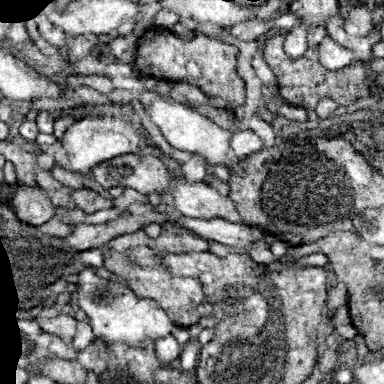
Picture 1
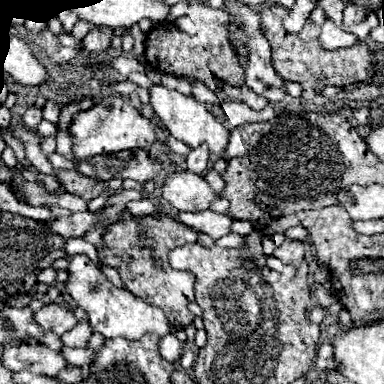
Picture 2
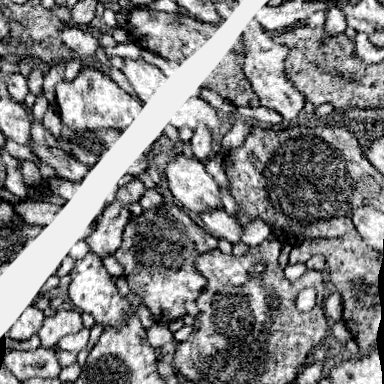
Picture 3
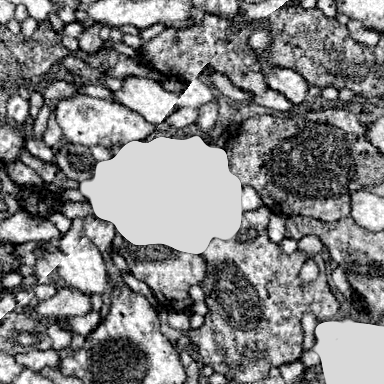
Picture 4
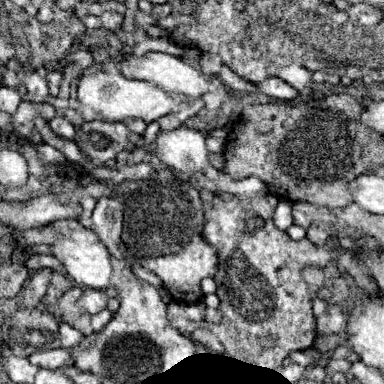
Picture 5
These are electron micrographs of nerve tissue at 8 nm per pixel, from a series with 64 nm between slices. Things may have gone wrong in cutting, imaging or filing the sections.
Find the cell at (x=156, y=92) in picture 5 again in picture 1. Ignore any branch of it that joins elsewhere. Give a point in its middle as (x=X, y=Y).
(x=94, y=141)

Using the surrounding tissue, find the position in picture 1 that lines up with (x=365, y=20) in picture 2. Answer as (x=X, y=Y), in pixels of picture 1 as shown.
(x=368, y=35)

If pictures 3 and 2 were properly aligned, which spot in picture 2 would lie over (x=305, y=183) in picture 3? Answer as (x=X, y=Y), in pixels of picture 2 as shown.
(x=290, y=165)

